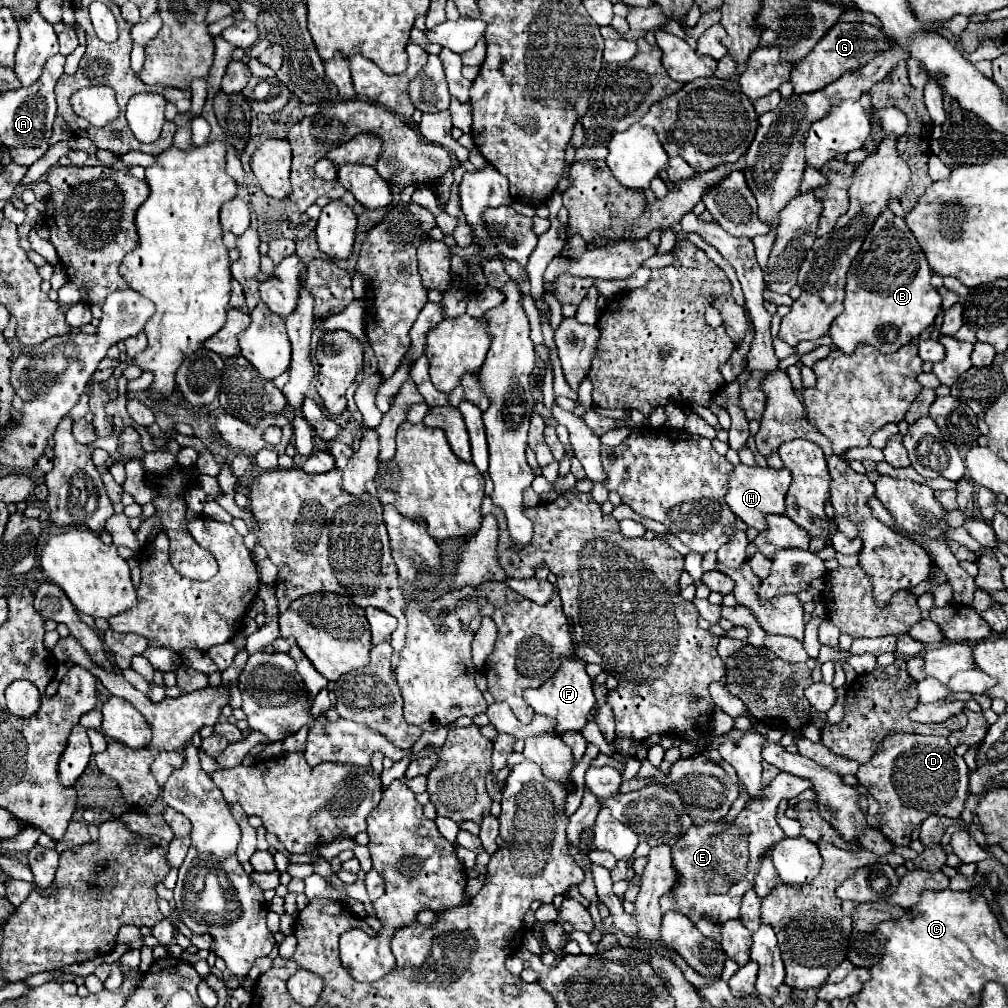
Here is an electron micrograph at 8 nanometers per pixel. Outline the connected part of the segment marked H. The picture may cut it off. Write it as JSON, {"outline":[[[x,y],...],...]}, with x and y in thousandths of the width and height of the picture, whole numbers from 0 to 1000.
{"outline":[[[732,460],[724,474],[720,500],[742,524],[750,524],[752,528],[758,528],[762,524],[762,520],[760,520],[762,510],[778,510],[778,506],[780,506],[778,494],[780,494],[782,482],[784,482],[784,468],[780,464],[766,466],[762,462],[744,464],[744,462]]]}

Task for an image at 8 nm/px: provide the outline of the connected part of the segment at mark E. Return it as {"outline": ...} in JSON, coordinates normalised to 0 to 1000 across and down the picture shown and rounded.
{"outline":[[[774,766],[756,786],[754,794],[744,794],[728,815],[706,815],[685,819],[685,823],[667,839],[667,859],[671,861],[673,873],[667,885],[655,891],[655,905],[663,903],[683,909],[688,917],[694,911],[704,911],[708,917],[734,911],[734,897],[738,887],[748,881],[756,851],[764,845],[774,831],[776,821],[770,817],[770,804],[774,794],[788,792],[798,784],[806,782],[802,774]]]}

